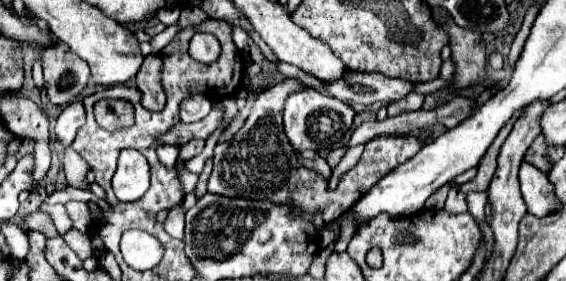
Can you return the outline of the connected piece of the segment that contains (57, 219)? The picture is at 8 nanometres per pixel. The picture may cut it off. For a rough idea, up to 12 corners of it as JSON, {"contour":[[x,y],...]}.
{"contour":[[41,205],[53,217],[59,235],[73,229],[73,223],[59,205]]}

